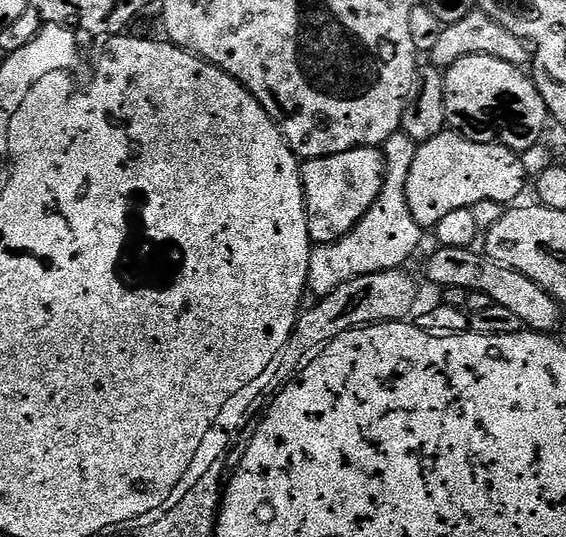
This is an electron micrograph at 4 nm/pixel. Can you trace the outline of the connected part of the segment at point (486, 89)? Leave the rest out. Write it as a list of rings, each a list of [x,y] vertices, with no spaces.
[[[475,55],[454,61],[444,71],[446,117],[448,127],[460,132],[470,141],[497,143],[523,153],[545,137],[544,126],[550,123],[548,106],[527,70],[498,61],[498,57]]]

